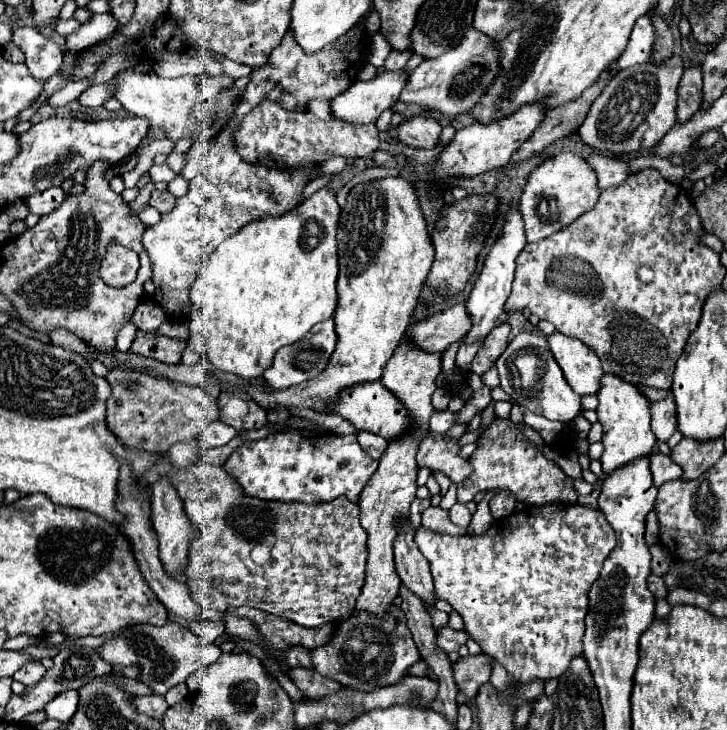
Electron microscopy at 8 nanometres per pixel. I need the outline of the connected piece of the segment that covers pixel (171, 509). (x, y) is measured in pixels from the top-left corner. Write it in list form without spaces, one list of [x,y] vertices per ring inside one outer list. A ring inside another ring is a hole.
[[[162,477],[158,483],[152,485],[152,523],[158,533],[158,541],[160,541],[158,551],[160,551],[162,565],[166,567],[166,575],[176,577],[176,575],[184,573],[186,567],[190,565],[190,543],[196,535],[194,535],[194,525],[190,523],[190,519],[184,513],[182,499],[178,497],[176,489],[170,485],[170,481],[166,477]]]

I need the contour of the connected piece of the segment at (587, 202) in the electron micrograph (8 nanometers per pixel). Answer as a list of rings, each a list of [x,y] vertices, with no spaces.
[[[560,153],[552,159],[546,159],[540,167],[536,167],[524,187],[520,199],[520,211],[526,223],[526,239],[540,241],[560,231],[562,227],[576,221],[582,213],[590,211],[600,197],[598,179],[594,169],[574,153]]]

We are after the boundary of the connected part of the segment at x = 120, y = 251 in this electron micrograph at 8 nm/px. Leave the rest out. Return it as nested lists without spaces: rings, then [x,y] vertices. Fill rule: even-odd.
[[[112,243],[108,247],[108,253],[104,255],[100,277],[108,285],[122,287],[136,279],[136,271],[138,271],[138,255],[118,243]]]

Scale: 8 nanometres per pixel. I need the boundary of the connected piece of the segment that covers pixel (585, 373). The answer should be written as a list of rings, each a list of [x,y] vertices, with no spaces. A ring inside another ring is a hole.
[[[552,333],[548,337],[548,343],[574,393],[596,395],[600,389],[600,379],[604,375],[598,355],[582,341],[560,333]]]

